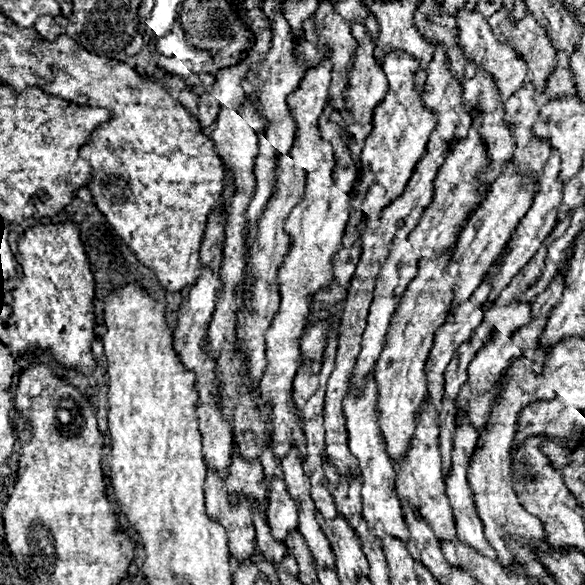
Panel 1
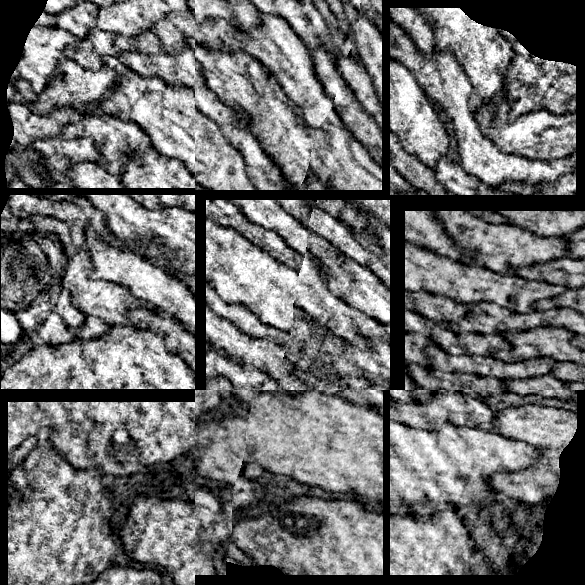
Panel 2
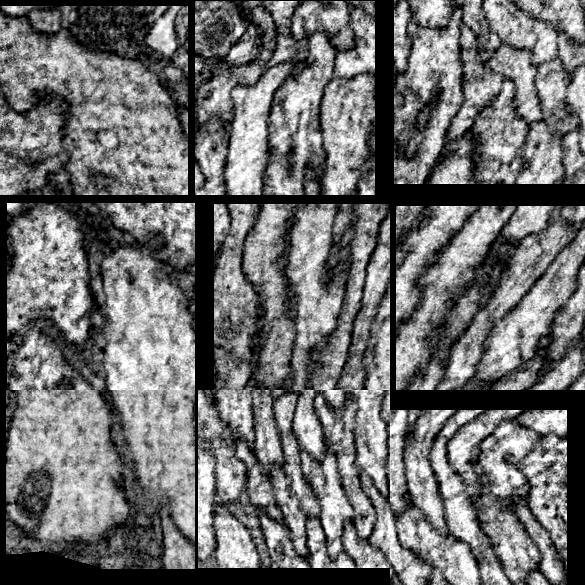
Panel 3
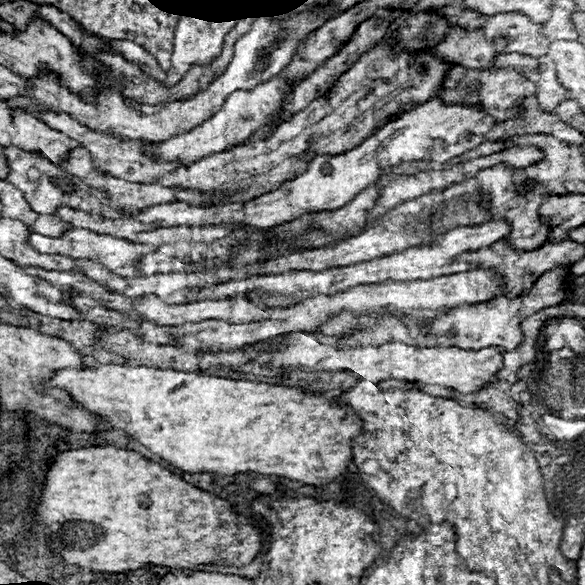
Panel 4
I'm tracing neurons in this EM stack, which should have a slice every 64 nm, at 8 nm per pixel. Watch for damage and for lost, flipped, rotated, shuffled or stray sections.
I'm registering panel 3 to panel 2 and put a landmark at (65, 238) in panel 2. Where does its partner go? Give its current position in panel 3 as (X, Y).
(258, 59)

